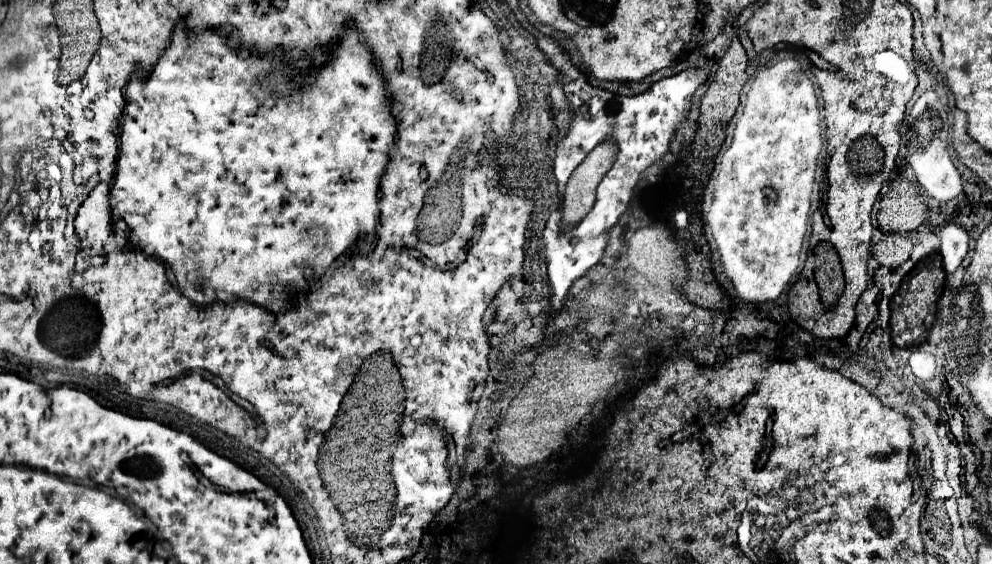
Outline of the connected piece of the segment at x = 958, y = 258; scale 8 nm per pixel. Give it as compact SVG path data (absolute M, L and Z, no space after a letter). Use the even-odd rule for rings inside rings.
M948 222L942 228L942 244L940 244L940 254L942 262L948 274L952 274L968 254L968 232L954 222Z

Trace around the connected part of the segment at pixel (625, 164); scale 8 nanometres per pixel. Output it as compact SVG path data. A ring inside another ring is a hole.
M576 68L576 80L572 80L570 76L564 76L564 88L566 88L570 108L574 110L574 120L568 130L568 136L562 138L562 142L558 142L558 148L556 148L554 174L558 180L558 188L566 186L572 170L602 140L610 138L618 142L620 152L618 152L618 160L614 162L614 166L610 168L610 172L604 176L604 180L598 186L596 204L592 212L586 214L586 218L568 232L568 252L546 254L554 314L562 310L572 282L584 276L592 266L600 262L608 242L608 232L618 222L620 214L628 208L640 174L648 166L658 162L670 150L670 142L678 126L686 120L690 112L694 92L708 80L708 76L710 76L710 68L688 68L676 76L662 78L660 82L656 82L644 94L638 94L638 96L620 96L602 88L590 86L586 82L586 76L578 68Z

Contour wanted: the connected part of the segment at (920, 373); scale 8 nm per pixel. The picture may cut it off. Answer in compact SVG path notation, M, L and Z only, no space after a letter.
M916 350L910 356L910 368L912 368L912 372L914 372L916 378L920 378L920 380L932 380L934 372L936 372L936 358L932 354L928 354L928 352Z

